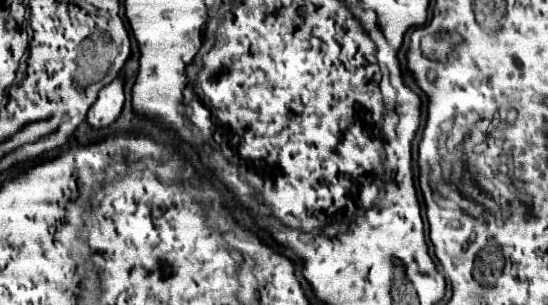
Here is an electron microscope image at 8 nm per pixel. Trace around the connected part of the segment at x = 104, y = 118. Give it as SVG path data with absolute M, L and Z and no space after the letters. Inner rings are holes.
M117 78L117 80L113 80L109 86L105 86L99 92L97 102L89 108L89 112L87 112L89 126L93 130L111 126L117 120L117 116L121 114L123 102L125 102L125 96L123 96L123 80Z

